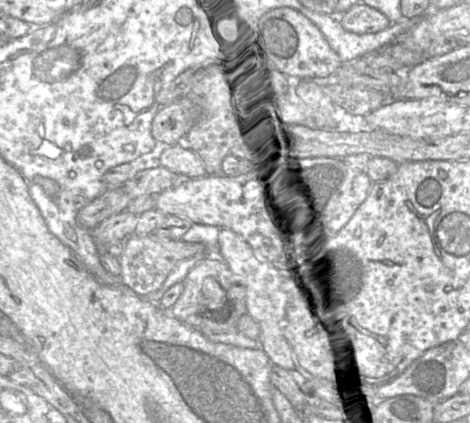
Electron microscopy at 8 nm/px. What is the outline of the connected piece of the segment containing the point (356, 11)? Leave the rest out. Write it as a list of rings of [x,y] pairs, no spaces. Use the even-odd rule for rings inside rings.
[[[358,2],[338,17],[345,30],[356,34],[376,33],[392,24],[382,12],[362,2]]]

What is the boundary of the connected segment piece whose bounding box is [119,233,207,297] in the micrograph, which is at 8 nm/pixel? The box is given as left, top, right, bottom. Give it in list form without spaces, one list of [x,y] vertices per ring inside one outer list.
[[[155,233],[145,236],[129,236],[125,243],[125,249],[119,257],[121,264],[119,278],[122,285],[142,297],[157,291],[178,262],[207,251],[207,247],[202,243],[186,242],[182,239],[172,240]]]

